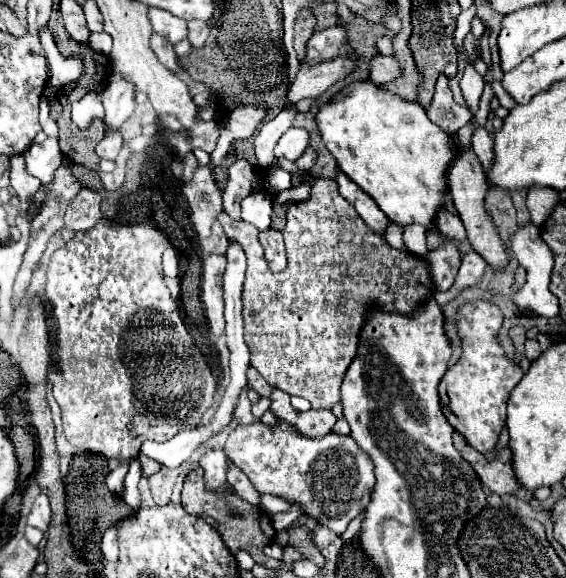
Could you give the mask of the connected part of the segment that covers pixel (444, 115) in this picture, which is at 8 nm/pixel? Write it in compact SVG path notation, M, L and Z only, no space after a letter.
M439 74L435 84L435 94L431 98L431 104L427 108L427 116L449 136L453 136L459 128L463 128L469 122L469 110L465 106L459 106L451 90L447 86L447 76Z

